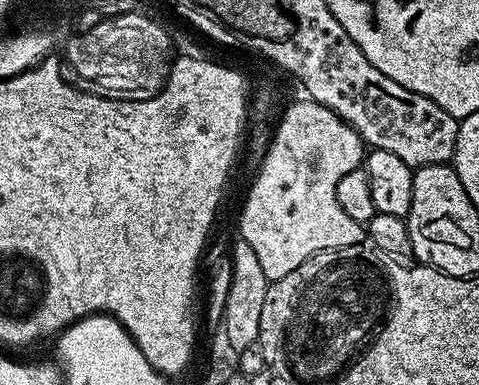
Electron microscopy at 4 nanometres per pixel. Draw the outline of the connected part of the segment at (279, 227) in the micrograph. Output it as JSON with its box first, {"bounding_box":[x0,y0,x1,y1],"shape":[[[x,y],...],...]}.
{"bounding_box":[239,99,366,283],"shape":[[[303,99],[296,101],[274,125],[268,147],[259,162],[260,170],[248,189],[244,210],[240,213],[239,236],[253,249],[266,279],[271,283],[290,275],[294,267],[302,267],[306,259],[327,249],[341,249],[351,245],[359,246],[366,237],[365,226],[360,225],[338,204],[338,179],[349,171],[361,168],[366,157],[366,146],[360,136],[349,127],[334,111],[317,101]]]}

